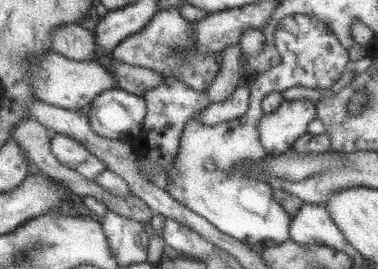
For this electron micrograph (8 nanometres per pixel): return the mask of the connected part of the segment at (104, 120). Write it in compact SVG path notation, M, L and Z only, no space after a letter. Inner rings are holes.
M113 87L95 97L88 119L95 133L132 143L143 130L145 116L147 101L144 95Z

